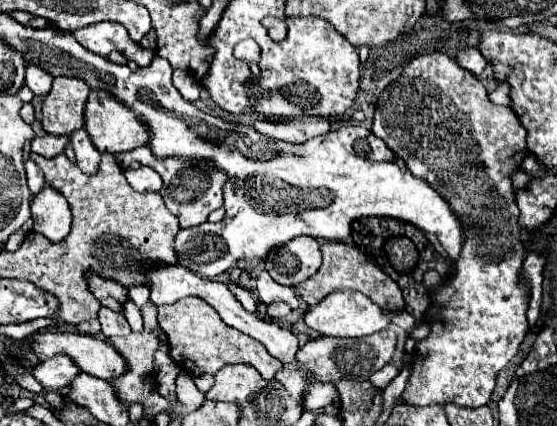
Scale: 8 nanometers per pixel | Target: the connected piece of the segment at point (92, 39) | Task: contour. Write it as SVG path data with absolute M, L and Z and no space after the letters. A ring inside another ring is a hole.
M113 22L95 24L95 26L75 30L73 36L83 48L87 48L87 50L91 50L95 54L107 56L109 52L119 50L129 60L137 62L141 68L147 68L151 64L153 54L155 54L155 52L151 52L147 48L135 46L135 42L131 42L131 38L127 38L127 30L123 26L119 26L119 24L113 24Z

